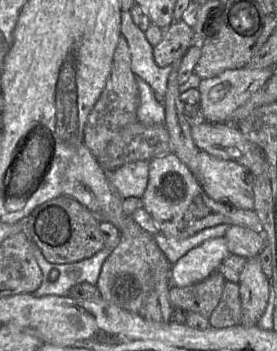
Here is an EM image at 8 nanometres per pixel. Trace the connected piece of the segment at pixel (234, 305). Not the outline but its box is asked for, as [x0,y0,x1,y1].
[208,281,241,329]

